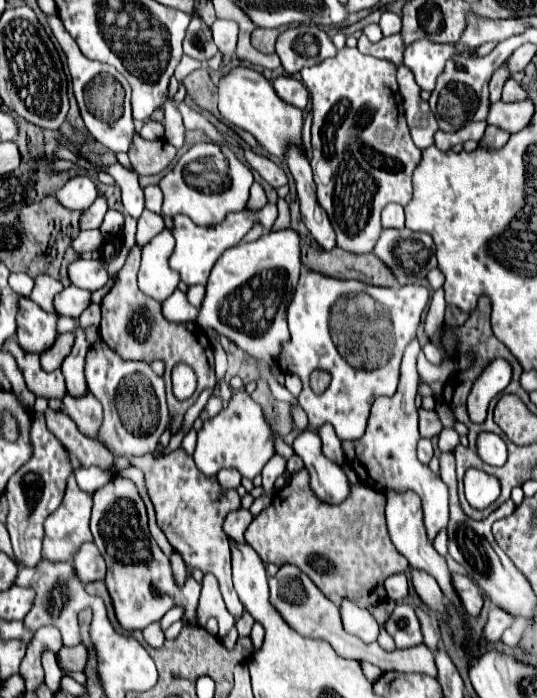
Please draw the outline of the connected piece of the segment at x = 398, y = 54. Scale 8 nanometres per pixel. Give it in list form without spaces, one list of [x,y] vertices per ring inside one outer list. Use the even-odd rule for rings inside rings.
[[[362,34],[362,36],[358,38],[358,48],[360,48],[364,54],[376,56],[376,58],[380,58],[380,60],[388,60],[388,62],[392,62],[392,64],[396,64],[396,66],[402,64],[404,44],[402,44],[400,34],[382,38],[378,44],[372,44],[372,42]]]

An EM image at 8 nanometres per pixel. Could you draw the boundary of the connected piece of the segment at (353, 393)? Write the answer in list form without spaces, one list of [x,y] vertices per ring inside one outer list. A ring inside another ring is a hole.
[[[312,270],[302,272],[298,292],[294,292],[288,306],[290,342],[280,354],[280,368],[282,372],[300,376],[304,382],[298,402],[308,414],[308,424],[312,428],[330,422],[342,440],[352,442],[364,436],[374,398],[392,396],[396,392],[404,346],[416,336],[428,298],[428,288],[418,284],[402,288],[378,288],[364,286],[362,282],[324,278]],[[358,294],[368,294],[368,298],[352,298]],[[346,298],[348,302],[340,302],[340,306],[336,306],[336,314],[332,314],[332,306]],[[372,366],[380,368],[372,370]],[[316,368],[332,374],[332,382],[322,396],[316,396],[308,382],[312,370]]]

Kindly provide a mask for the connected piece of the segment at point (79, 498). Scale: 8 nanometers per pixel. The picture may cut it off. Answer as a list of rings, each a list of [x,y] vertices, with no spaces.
[[[72,460],[72,474],[68,478],[68,484],[66,484],[66,494],[64,494],[64,500],[62,504],[56,508],[56,512],[52,512],[48,518],[46,518],[46,536],[44,536],[44,558],[46,560],[70,560],[72,558],[72,550],[78,550],[80,544],[84,542],[92,542],[92,534],[90,534],[90,528],[88,528],[88,522],[90,522],[90,508],[92,508],[92,494],[88,492],[82,492],[76,484],[76,478],[74,478],[74,470],[80,468],[78,460]]]

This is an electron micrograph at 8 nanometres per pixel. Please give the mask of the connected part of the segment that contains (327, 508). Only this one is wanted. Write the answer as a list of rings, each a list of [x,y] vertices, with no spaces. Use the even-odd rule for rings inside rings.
[[[302,468],[292,474],[288,486],[280,490],[280,496],[252,520],[245,540],[264,562],[298,566],[334,604],[340,604],[340,598],[350,598],[366,608],[366,604],[378,604],[374,600],[368,602],[370,598],[384,598],[384,592],[380,596],[372,596],[372,592],[378,590],[388,576],[406,572],[408,568],[408,560],[388,538],[384,504],[384,494],[364,484],[352,484],[352,494],[342,504],[324,504],[312,494],[308,470]]]

